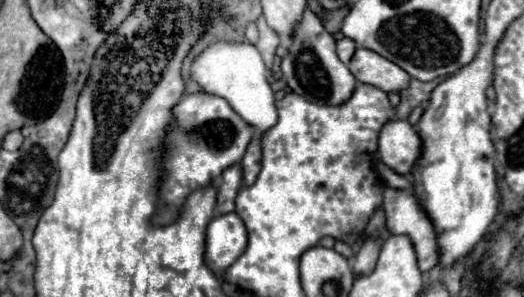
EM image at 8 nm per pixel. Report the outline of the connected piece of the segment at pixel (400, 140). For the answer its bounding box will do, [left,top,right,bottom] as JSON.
[378,121,420,175]

